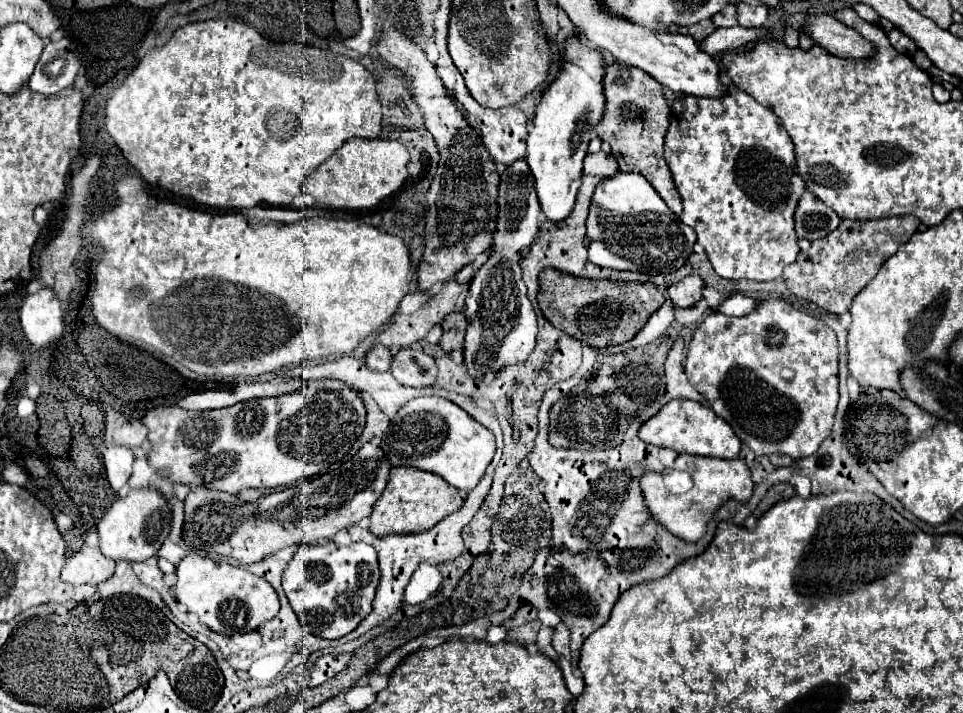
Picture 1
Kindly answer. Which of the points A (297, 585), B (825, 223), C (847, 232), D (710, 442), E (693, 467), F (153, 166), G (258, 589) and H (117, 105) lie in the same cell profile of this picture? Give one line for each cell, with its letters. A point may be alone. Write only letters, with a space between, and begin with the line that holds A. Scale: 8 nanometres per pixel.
A
B
C
D
E
F H
G

